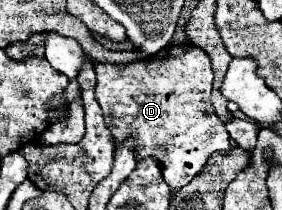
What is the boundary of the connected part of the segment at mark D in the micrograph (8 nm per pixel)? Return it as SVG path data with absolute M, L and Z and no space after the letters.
M172 44L160 50L156 56L132 64L96 64L96 76L96 100L104 112L104 122L112 132L112 140L120 144L124 138L136 138L136 162L148 156L156 158L162 168L164 182L168 182L172 194L200 174L212 154L228 154L232 148L230 134L210 102L214 70L204 50L188 44Z

